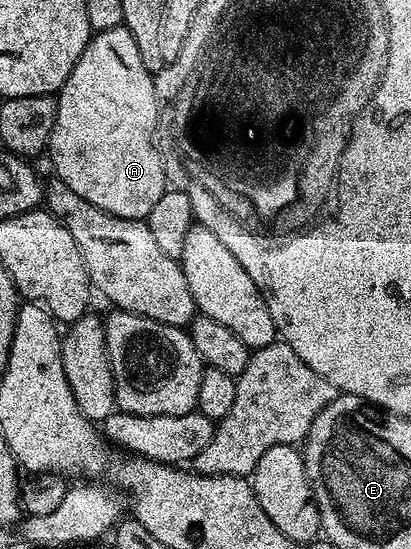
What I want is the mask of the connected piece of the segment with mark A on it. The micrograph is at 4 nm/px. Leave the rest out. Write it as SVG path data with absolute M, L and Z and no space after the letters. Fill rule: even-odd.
M119 26L93 33L56 98L54 132L50 132L46 151L47 157L52 157L55 177L82 196L82 200L90 200L90 204L119 218L147 219L150 208L154 208L158 196L162 196L166 189L164 159L157 150L154 137L156 102L153 77L146 64L142 64L134 36L130 36L124 26Z

